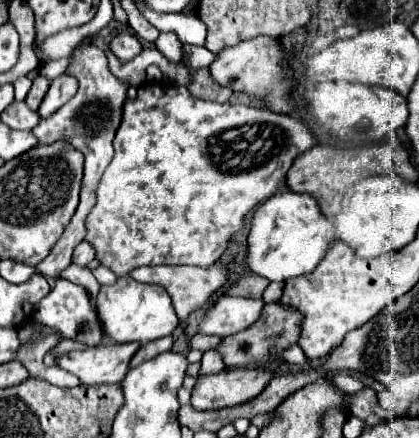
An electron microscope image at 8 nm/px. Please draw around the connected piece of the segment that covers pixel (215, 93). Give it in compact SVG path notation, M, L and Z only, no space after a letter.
M202 68L202 70L198 70L198 72L192 72L192 76L194 76L194 82L192 82L192 86L190 86L188 90L190 90L190 94L192 94L194 98L210 100L210 102L220 102L220 104L224 104L224 102L230 100L232 90L226 90L226 88L218 86L218 84L210 78L208 68Z

